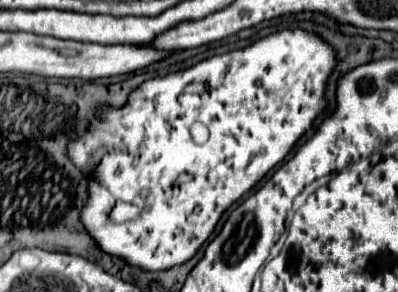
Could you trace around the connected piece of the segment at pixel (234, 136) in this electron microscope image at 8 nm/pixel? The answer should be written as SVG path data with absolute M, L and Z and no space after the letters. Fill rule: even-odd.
M283 30L277 34L271 34L263 40L257 40L255 44L247 46L245 50L235 50L229 54L221 54L221 56L213 56L209 60L199 62L193 68L163 76L163 78L153 78L147 80L145 84L141 84L135 92L131 92L129 102L121 108L121 110L109 110L107 106L103 106L97 116L101 122L97 122L95 126L91 126L91 130L87 130L79 140L69 144L69 158L75 162L75 166L83 168L85 172L93 172L93 178L89 182L89 200L81 212L81 222L87 228L87 232L95 238L95 242L101 246L103 252L119 256L123 260L127 260L133 266L141 266L145 270L167 270L171 266L183 264L187 262L201 246L203 242L211 236L215 224L219 222L221 214L235 202L239 200L245 192L249 192L271 168L275 168L293 148L293 144L311 128L313 120L317 118L317 114L325 108L325 82L327 76L331 74L331 70L335 68L335 52L329 44L325 44L319 36L311 34L311 32L303 32L303 30ZM191 84L203 84L207 90L205 92L195 92L191 94L187 90L187 86ZM193 122L201 122L209 128L209 140L205 144L195 144L191 140L191 124ZM123 202L123 204L133 204L139 208L139 214L135 218L129 220L113 220L111 212L113 208Z

